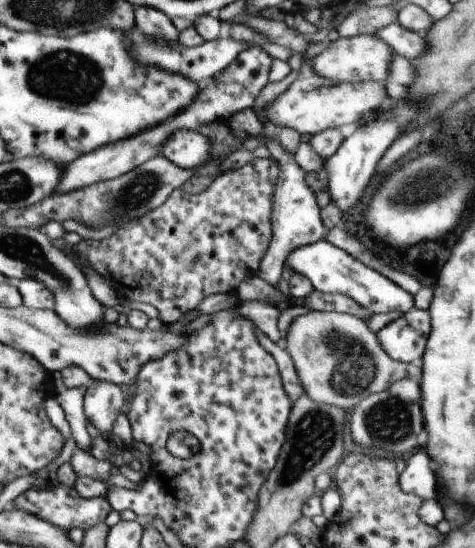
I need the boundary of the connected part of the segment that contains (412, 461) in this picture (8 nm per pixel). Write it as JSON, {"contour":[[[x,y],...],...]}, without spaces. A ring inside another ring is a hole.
{"contour":[[[418,451],[405,459],[405,467],[400,477],[401,488],[407,494],[417,495],[422,500],[436,497],[436,479],[428,463],[430,459],[422,451]]]}

